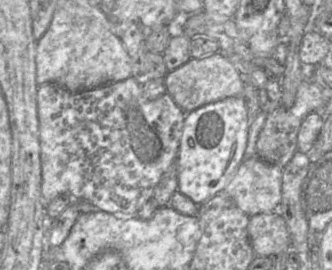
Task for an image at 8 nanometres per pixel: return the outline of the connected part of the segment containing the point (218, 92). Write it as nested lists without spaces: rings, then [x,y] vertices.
[[[221,51],[201,59],[191,58],[184,65],[168,72],[165,83],[167,92],[184,112],[192,112],[226,98],[243,97],[244,94],[244,82],[240,73]]]

